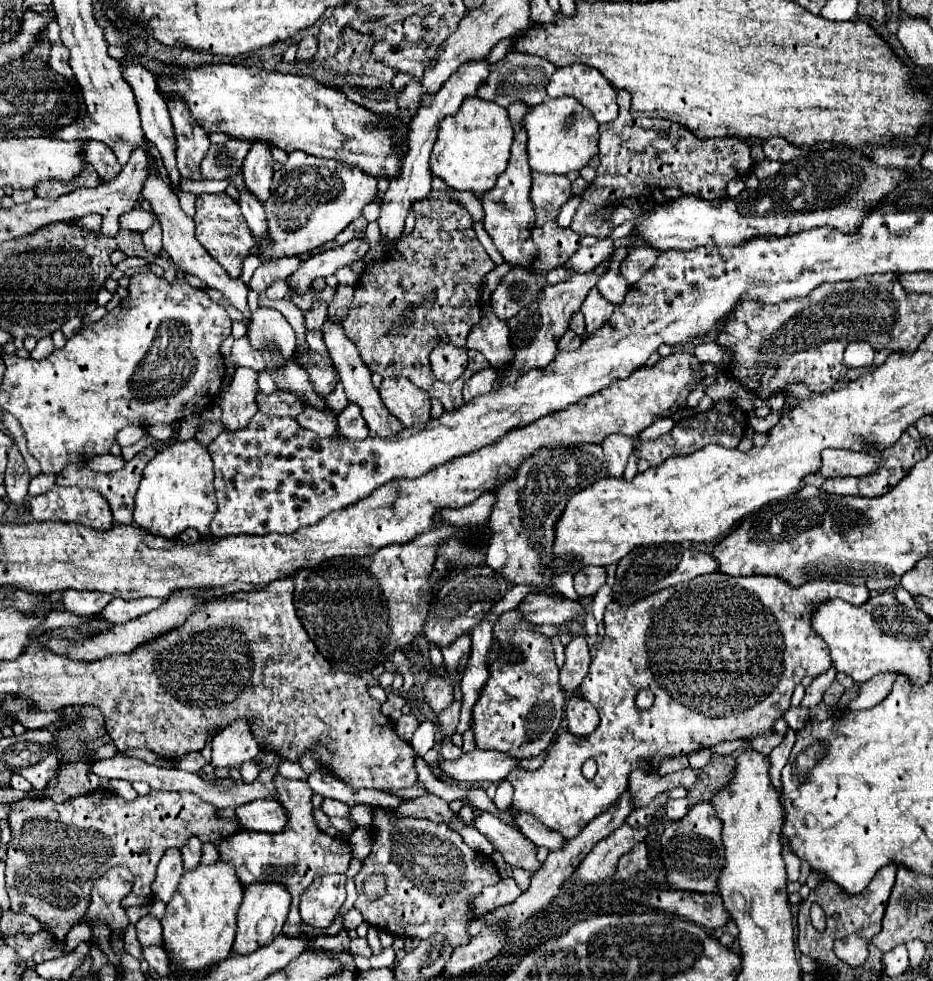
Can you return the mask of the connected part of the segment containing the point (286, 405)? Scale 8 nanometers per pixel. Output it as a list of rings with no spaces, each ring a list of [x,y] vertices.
[[[276,389],[270,395],[264,395],[258,391],[258,409],[266,415],[276,415],[276,417],[298,417],[304,409],[304,403],[298,403],[294,395],[288,391]]]

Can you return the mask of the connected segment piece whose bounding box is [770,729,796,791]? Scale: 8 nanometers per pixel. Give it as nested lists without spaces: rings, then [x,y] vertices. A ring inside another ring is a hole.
[[[788,729],[786,735],[784,735],[784,741],[774,747],[774,751],[770,753],[770,761],[772,761],[772,767],[770,767],[770,779],[772,779],[772,785],[780,791],[780,771],[784,769],[786,761],[788,761],[788,755],[790,755],[790,749],[794,745],[794,735],[796,731],[794,729]]]

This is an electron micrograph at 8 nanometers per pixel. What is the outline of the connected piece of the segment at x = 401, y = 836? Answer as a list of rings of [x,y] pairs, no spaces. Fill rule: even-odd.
[[[382,807],[374,811],[370,833],[374,835],[374,845],[354,877],[358,889],[354,907],[360,909],[364,921],[398,937],[428,939],[432,933],[442,933],[452,947],[466,945],[470,941],[466,933],[470,901],[484,887],[500,881],[494,861],[470,849],[462,837],[444,823],[438,825],[430,819],[414,817],[394,819]],[[372,873],[384,873],[388,877],[388,893],[378,901],[368,901],[362,893],[362,881]]]

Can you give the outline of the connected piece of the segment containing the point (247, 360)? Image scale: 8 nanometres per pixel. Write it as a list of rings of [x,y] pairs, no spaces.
[[[242,337],[242,339],[236,339],[234,341],[234,347],[232,347],[232,353],[230,357],[226,359],[228,365],[232,367],[250,367],[254,371],[264,371],[266,369],[266,363],[262,359],[262,355],[250,347],[250,343],[246,343],[248,339]]]

